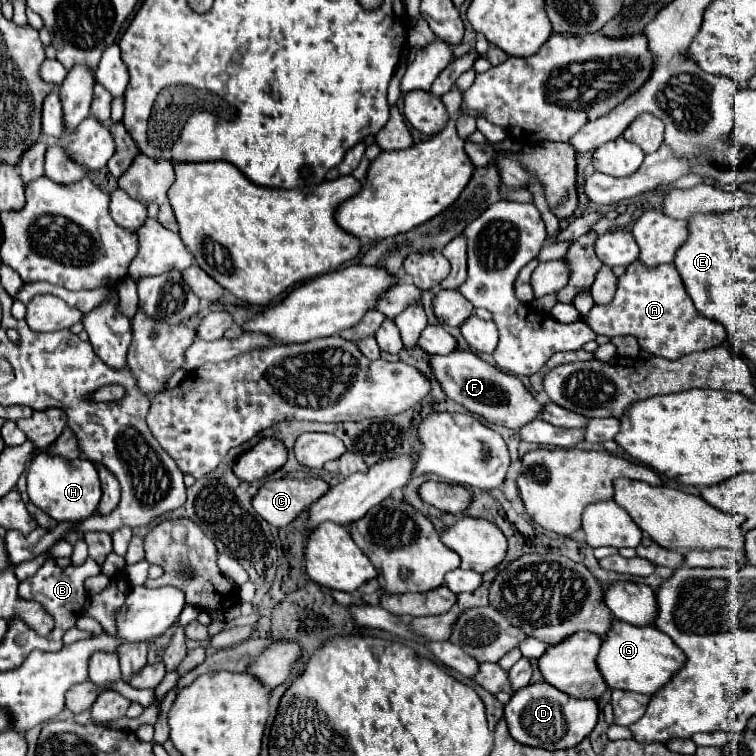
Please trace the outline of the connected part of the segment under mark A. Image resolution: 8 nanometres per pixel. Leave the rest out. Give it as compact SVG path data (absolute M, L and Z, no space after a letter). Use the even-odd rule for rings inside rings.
M637 262L629 264L627 272L617 282L615 298L605 306L595 304L583 322L595 334L607 338L631 334L637 338L641 350L669 360L719 346L727 340L725 328L719 322L707 320L697 312L675 264L665 264L657 270L645 270L645 266L637 266Z

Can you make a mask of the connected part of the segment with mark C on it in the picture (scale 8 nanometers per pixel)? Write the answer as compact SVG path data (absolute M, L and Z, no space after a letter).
M321 478L307 480L271 480L263 484L253 498L253 508L271 526L283 528L293 522L307 506L319 500L329 490L329 484Z

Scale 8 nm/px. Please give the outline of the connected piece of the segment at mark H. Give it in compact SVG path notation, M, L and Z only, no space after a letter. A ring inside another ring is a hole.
M39 452L27 468L27 494L29 500L47 512L57 522L81 522L97 510L101 500L101 484L95 466L85 460L67 460L63 456L53 456L49 452Z

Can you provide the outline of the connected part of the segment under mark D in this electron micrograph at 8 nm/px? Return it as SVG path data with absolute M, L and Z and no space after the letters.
M547 682L529 684L517 690L505 706L505 720L511 736L527 746L545 750L567 750L591 734L599 720L599 706L591 698L573 698Z

